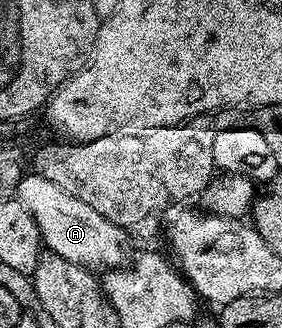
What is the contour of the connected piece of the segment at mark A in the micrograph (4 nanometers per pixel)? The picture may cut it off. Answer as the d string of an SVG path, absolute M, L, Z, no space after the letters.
M23 175L18 182L16 199L22 203L24 210L28 210L28 214L32 214L42 235L43 245L49 251L60 254L60 258L68 258L68 262L76 262L91 270L113 270L127 263L127 233L108 222L104 214L96 214L96 210L80 202L80 198L72 198L72 194L48 182L48 178Z

